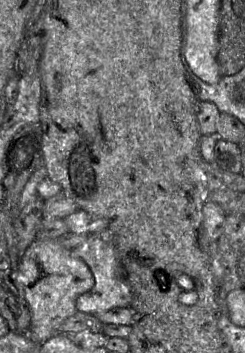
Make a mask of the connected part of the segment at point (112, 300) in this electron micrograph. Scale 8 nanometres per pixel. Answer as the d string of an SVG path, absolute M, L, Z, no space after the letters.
M108 228L89 235L83 244L71 250L71 255L88 265L95 280L94 287L77 298L78 311L97 314L118 307L130 307L133 297L132 290L118 256L114 236Z

